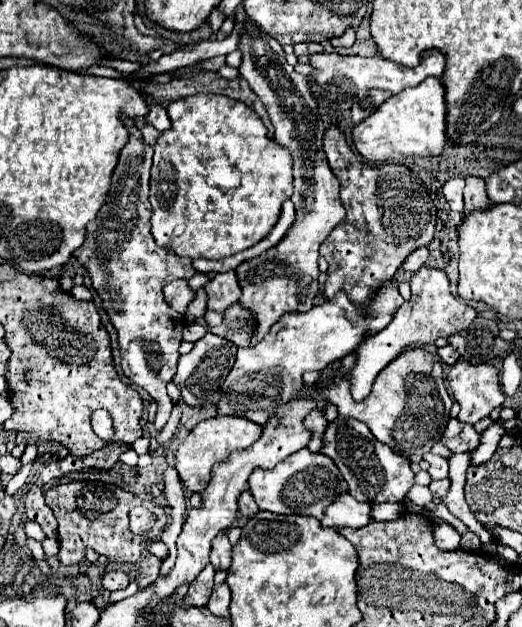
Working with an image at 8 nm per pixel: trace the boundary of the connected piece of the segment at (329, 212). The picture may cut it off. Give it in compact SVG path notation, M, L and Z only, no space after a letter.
M250 19L244 23L244 35L240 35L238 49L242 51L242 63L238 67L240 75L264 103L274 125L274 141L286 147L294 159L294 195L290 199L296 207L296 221L290 235L260 257L236 267L238 285L242 289L238 303L256 317L256 329L250 339L250 347L254 347L284 313L304 313L314 307L320 275L316 265L318 247L346 217L346 211L340 203L338 179L332 175L322 151L326 129L318 113L318 103L314 95L310 95L310 87L306 87L306 75L294 73L292 65L286 63L282 45Z

